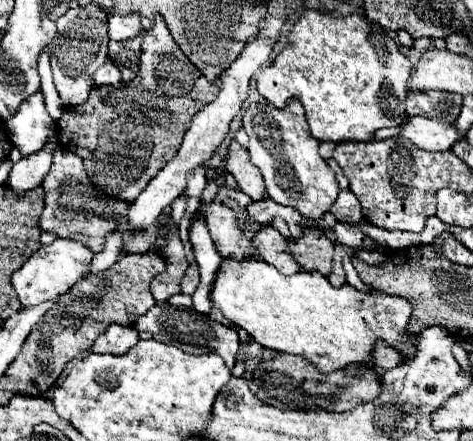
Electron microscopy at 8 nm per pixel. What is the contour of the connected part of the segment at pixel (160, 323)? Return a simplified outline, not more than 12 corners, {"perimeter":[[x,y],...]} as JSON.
{"perimeter":[[157,303],[135,323],[151,335],[211,345],[227,365],[239,351],[235,329],[191,307]]}

